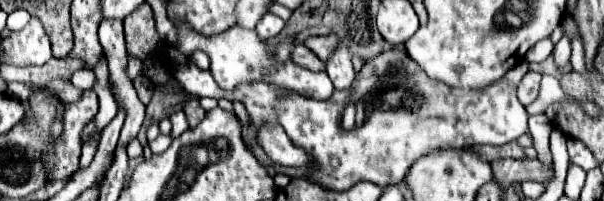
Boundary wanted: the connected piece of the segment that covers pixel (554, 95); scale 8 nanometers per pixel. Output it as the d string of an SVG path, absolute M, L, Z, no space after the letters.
M543 74L540 83L540 96L526 107L529 116L544 112L548 104L552 102L564 102L564 100L572 100L570 96L564 94L564 90L560 88L560 82L554 76Z

